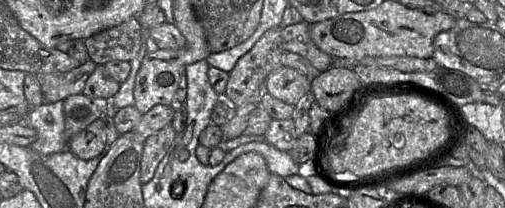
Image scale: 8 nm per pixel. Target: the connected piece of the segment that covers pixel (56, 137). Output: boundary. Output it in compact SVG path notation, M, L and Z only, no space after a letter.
M63 101L43 103L32 108L17 124L24 124L33 128L37 139L29 147L41 155L60 153L68 149L66 140Z

